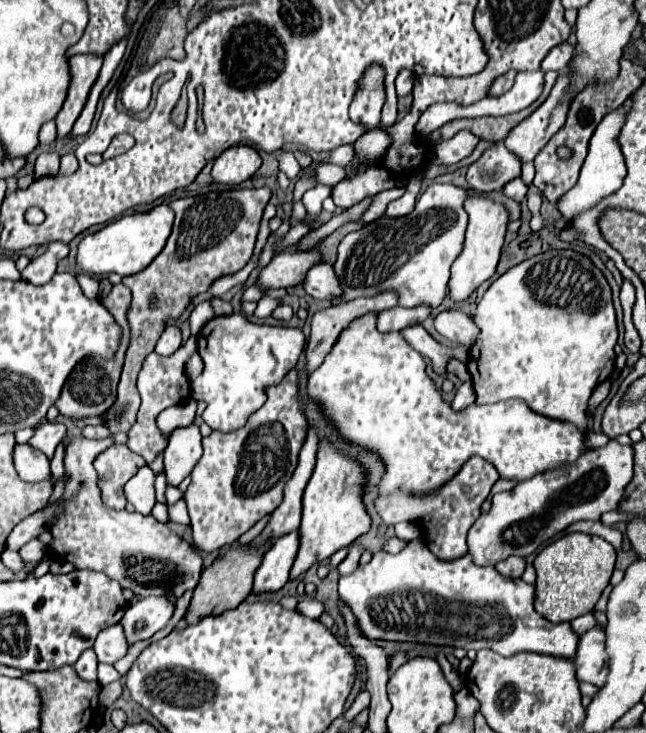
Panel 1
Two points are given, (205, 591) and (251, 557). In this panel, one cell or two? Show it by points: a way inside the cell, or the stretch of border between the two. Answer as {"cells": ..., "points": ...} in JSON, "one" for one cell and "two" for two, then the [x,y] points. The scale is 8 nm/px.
{"cells":"one","points":[[230,580]]}

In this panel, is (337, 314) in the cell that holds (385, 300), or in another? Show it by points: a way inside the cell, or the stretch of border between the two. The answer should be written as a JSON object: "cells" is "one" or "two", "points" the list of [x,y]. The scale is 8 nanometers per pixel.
{"cells":"one","points":[[361,309]]}

